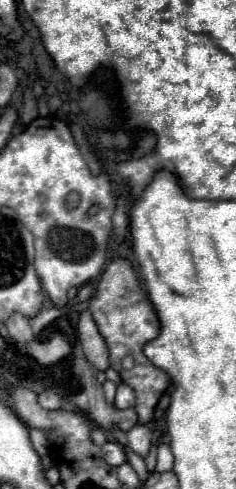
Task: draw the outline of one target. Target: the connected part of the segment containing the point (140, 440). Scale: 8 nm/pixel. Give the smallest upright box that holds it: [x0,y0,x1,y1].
[127,425,151,457]

